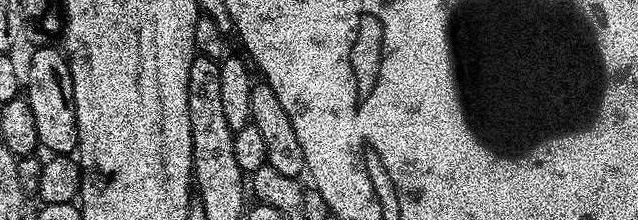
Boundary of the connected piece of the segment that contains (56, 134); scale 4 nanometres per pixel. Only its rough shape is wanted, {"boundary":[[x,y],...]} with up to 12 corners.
{"boundary":[[58,49],[30,58],[27,99],[38,145],[76,153],[69,62]]}

